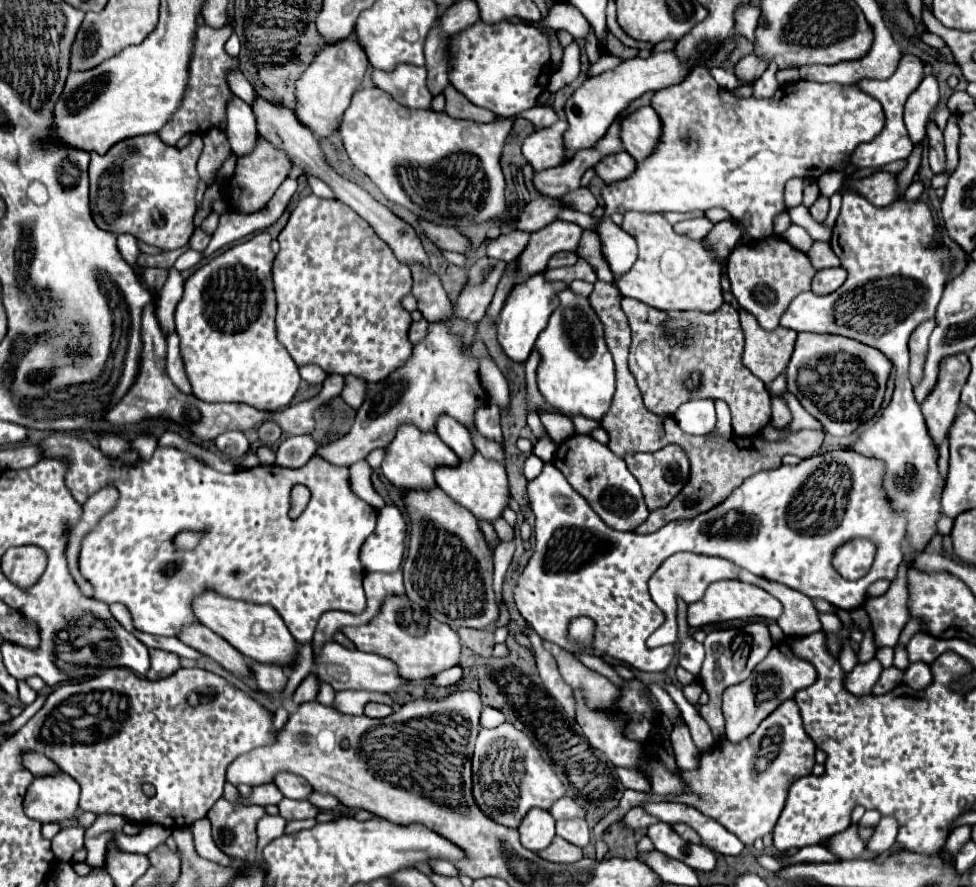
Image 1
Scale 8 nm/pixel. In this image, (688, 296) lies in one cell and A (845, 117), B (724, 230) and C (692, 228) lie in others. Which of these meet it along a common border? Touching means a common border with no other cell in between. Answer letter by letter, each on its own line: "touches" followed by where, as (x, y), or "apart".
A: touches (642, 212)
B: touches (711, 251)
C: touches (685, 234)

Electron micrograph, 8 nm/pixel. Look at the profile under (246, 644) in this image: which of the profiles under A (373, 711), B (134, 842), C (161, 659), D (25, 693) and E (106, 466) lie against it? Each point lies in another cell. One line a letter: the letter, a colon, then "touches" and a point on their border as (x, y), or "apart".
A: apart
B: apart
C: apart
D: apart
E: touches (248, 602)

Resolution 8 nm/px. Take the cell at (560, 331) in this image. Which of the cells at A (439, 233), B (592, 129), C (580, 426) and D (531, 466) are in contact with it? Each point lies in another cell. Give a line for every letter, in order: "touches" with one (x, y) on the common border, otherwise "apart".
A: apart
B: apart
C: touches (584, 416)
D: apart

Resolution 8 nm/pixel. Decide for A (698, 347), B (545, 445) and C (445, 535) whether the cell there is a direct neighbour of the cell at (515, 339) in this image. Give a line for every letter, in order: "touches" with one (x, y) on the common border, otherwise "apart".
A: apart
B: apart
C: apart

